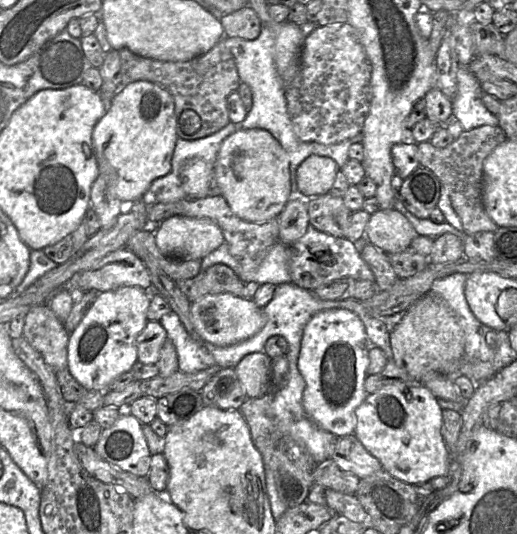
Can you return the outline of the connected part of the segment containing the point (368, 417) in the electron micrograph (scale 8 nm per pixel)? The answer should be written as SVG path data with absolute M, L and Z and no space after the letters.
M384 386L367 395L355 413L354 436L390 475L412 485L449 475L451 453L441 432L442 408L425 386Z

